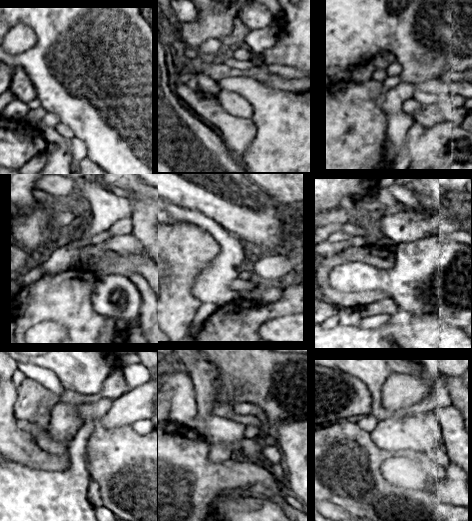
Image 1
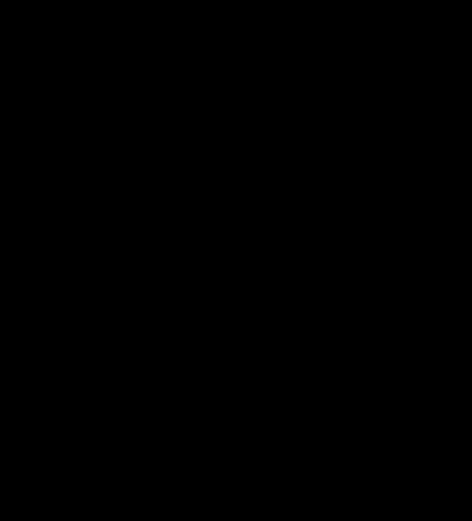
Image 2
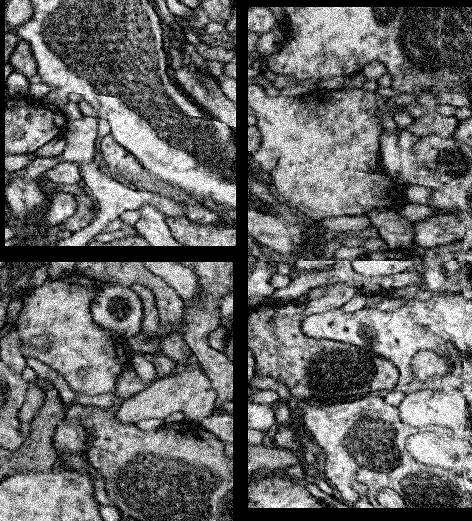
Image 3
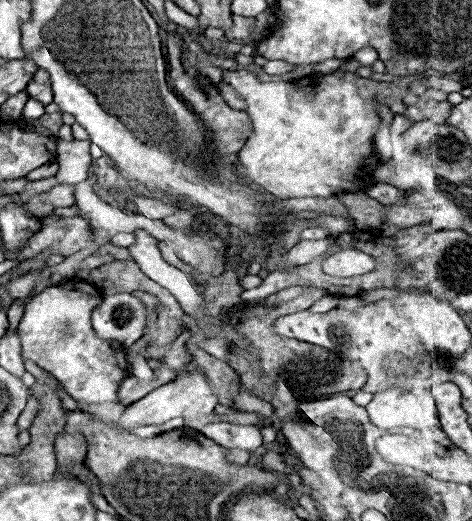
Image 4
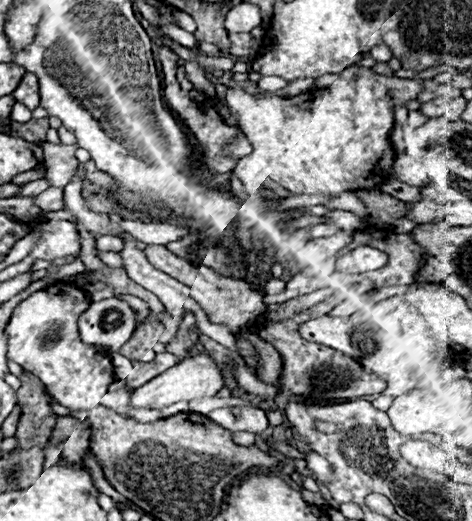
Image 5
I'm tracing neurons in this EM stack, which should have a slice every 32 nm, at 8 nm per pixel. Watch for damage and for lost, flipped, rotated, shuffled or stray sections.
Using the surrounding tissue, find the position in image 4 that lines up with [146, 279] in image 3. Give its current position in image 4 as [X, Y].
[146, 285]

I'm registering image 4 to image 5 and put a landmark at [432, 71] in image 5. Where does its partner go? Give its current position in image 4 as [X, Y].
[419, 76]

